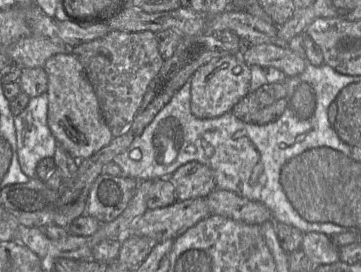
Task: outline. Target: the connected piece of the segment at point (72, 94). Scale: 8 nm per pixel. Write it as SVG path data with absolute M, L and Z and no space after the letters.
M72 53L57 54L44 64L47 75L49 128L57 140L74 158L83 160L109 145L113 135L105 123L96 93L80 61Z

